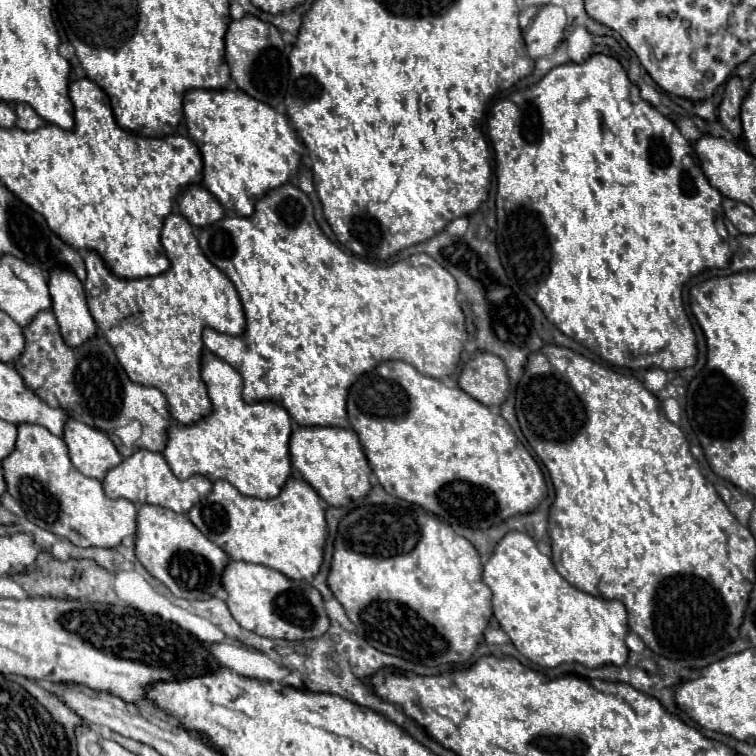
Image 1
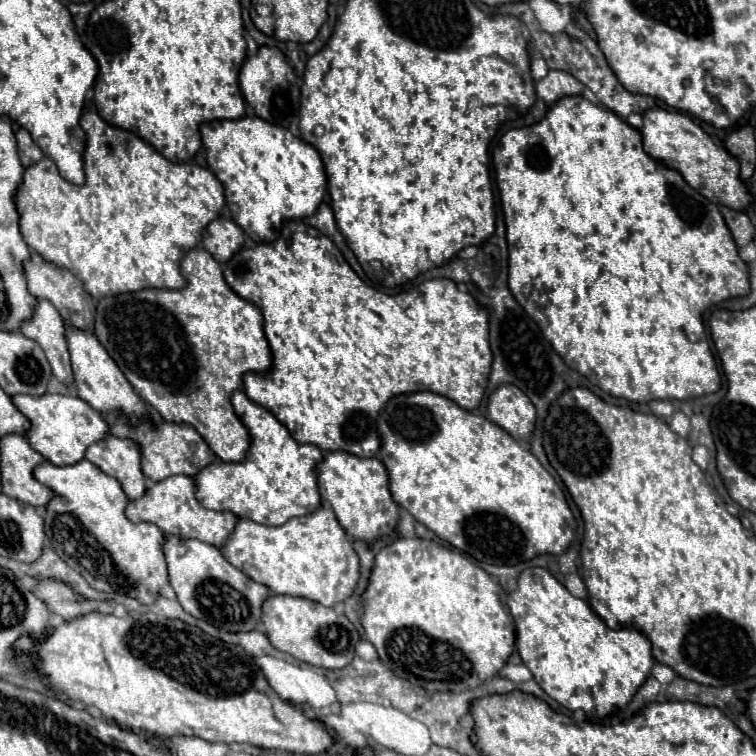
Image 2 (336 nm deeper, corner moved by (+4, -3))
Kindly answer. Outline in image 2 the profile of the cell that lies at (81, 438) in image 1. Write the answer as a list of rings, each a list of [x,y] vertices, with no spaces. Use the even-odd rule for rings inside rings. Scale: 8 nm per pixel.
[[[112,435],[112,437],[108,437],[108,441],[98,441],[96,445],[90,445],[86,459],[92,461],[96,467],[100,467],[106,475],[118,479],[130,501],[140,499],[146,493],[148,487],[146,487],[146,477],[142,473],[142,449],[136,441]]]

